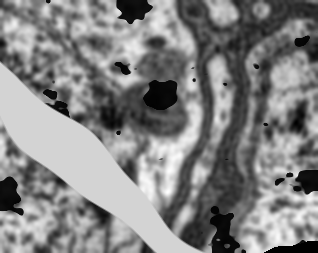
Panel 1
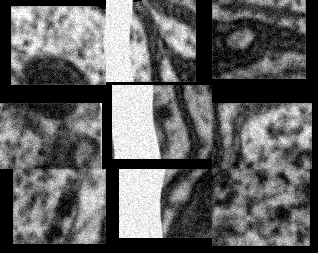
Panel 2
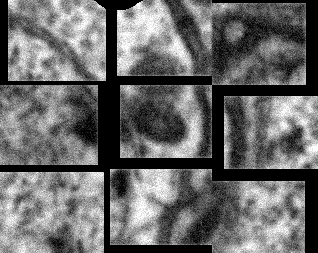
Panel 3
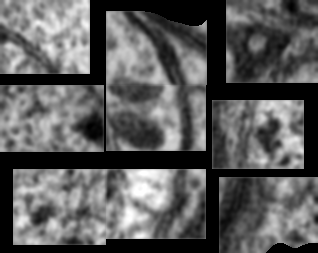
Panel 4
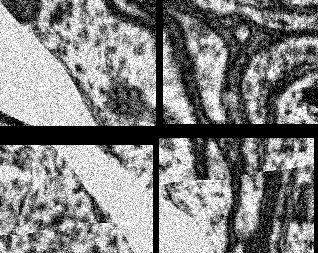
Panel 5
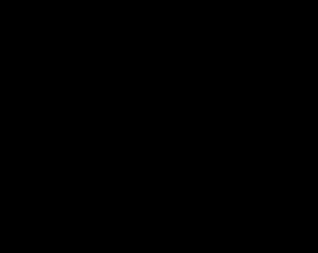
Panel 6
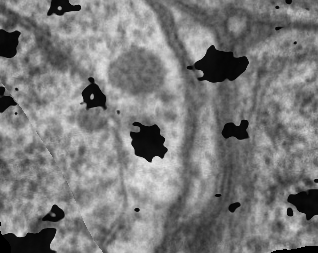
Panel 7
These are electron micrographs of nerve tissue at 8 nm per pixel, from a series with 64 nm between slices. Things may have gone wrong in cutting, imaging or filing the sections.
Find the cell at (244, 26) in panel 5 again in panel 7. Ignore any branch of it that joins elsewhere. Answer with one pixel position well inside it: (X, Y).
(236, 23)

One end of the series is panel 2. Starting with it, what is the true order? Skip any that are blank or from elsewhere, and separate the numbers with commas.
2, 1, 3, 4, 7, 5

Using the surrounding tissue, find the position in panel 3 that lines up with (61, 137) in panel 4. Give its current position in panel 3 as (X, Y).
(58, 137)

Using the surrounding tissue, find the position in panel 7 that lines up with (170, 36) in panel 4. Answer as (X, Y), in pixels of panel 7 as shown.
(169, 0)

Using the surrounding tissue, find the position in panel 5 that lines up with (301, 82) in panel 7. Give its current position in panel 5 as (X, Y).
(303, 87)

